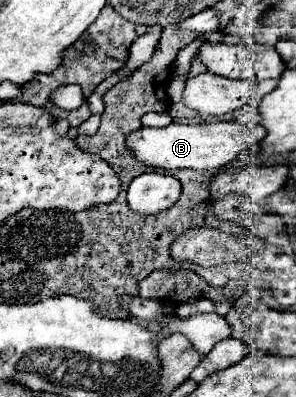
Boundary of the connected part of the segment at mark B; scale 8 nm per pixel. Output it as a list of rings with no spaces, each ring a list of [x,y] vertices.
[[[214,121],[214,123],[172,123],[162,129],[142,127],[128,135],[128,147],[134,151],[136,159],[158,169],[196,169],[196,171],[218,171],[228,161],[232,161],[240,151],[256,147],[264,139],[266,131],[248,127],[234,121]]]

